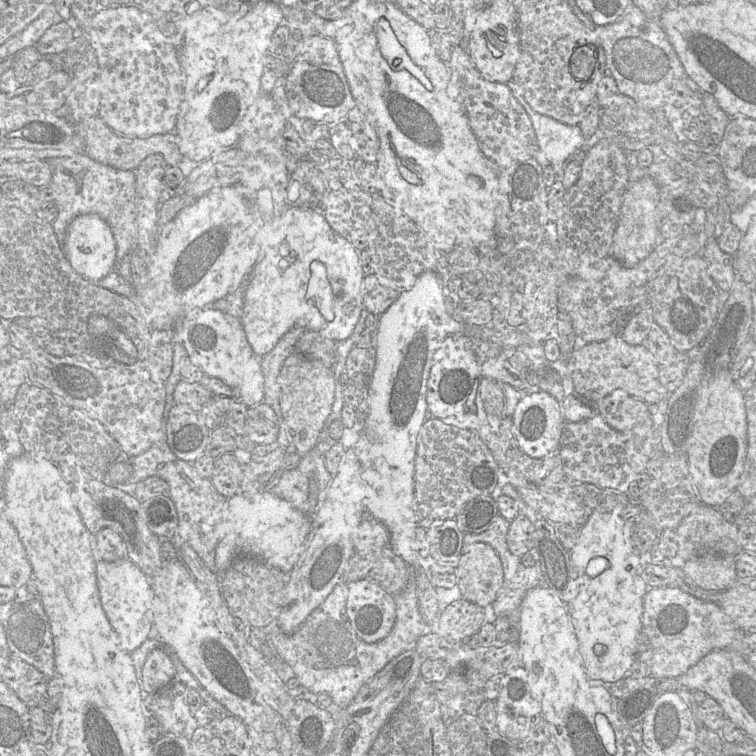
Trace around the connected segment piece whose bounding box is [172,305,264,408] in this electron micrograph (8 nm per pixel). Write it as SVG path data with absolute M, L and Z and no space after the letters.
M213 305L203 309L192 310L179 323L175 324L172 334L172 347L173 341L179 341L182 344L187 356L205 375L218 378L233 389L238 394L239 400L248 408L264 402L264 377L260 358L254 354L247 341L241 318L232 317L226 312L215 309Z

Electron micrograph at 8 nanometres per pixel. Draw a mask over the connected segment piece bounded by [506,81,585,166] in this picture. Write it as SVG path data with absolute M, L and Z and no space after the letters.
M509 81L506 84L529 116L538 151L549 165L564 165L571 157L583 151L585 139L579 126L567 125L535 112L521 94L521 89L516 83Z

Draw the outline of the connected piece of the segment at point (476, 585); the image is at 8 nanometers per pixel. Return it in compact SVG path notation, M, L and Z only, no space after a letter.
M478 542L461 554L456 566L462 597L481 607L492 605L503 584L503 568L496 551Z

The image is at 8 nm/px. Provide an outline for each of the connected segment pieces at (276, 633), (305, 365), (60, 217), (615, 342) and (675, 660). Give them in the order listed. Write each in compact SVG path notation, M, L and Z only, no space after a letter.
M410 569L410 577L404 589L394 596L396 619L390 633L382 640L375 643L365 643L353 632L346 616L347 584L337 584L327 598L314 609L303 624L293 633L285 634L272 622L264 628L259 628L265 633L265 640L276 657L283 660L291 669L305 690L314 694L326 693L332 698L332 702L343 710L353 701L360 689L368 683L388 662L402 652L414 648L416 641L423 635L438 632L436 623L427 622L419 609L416 594L415 577Z
M298 351L285 359L279 373L279 404L291 442L299 456L309 453L318 441L318 434L331 413L334 394L333 369Z
M84 153L49 160L52 168L50 187L57 205L57 217L51 223L54 233L63 244L69 224L81 214L99 215L110 226L115 243L116 258L122 259L136 249L136 188L135 172L99 163Z
M616 335L602 342L587 343L574 353L571 375L567 378L566 387L568 392L574 392L592 406L614 391L624 391L646 404L655 404L670 395L660 383L658 374L659 365L645 345L630 345L621 335Z
M676 586L649 587L643 600L637 658L648 667L650 676L678 678L711 651L731 648L742 633L716 602L696 598Z

